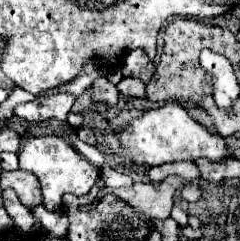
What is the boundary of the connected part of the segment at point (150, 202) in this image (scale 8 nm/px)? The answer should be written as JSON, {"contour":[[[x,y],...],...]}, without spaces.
{"contour":[[[168,176],[162,182],[162,188],[154,188],[152,184],[132,184],[130,188],[106,188],[100,192],[102,194],[116,194],[122,200],[126,200],[130,206],[134,206],[134,210],[148,214],[150,218],[160,218],[166,220],[170,217],[172,210],[172,196],[174,190],[182,188],[184,180],[180,176]]]}

